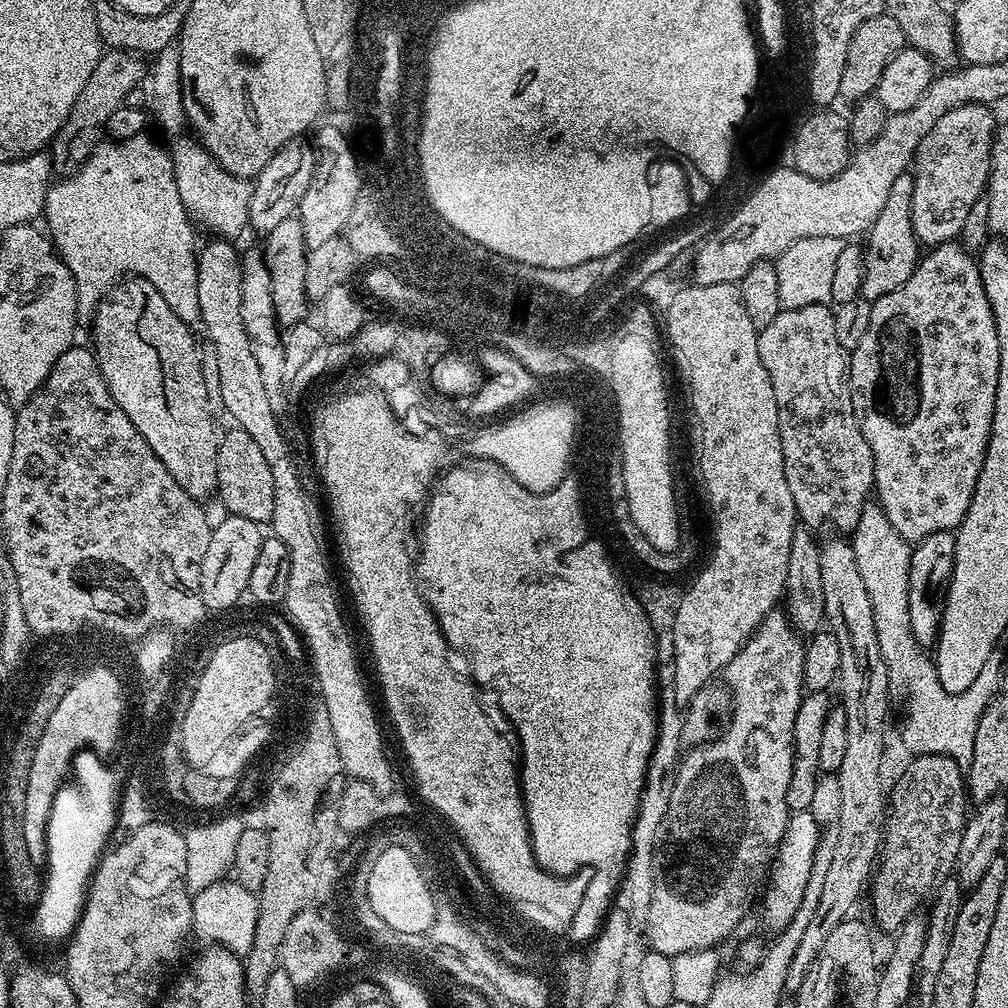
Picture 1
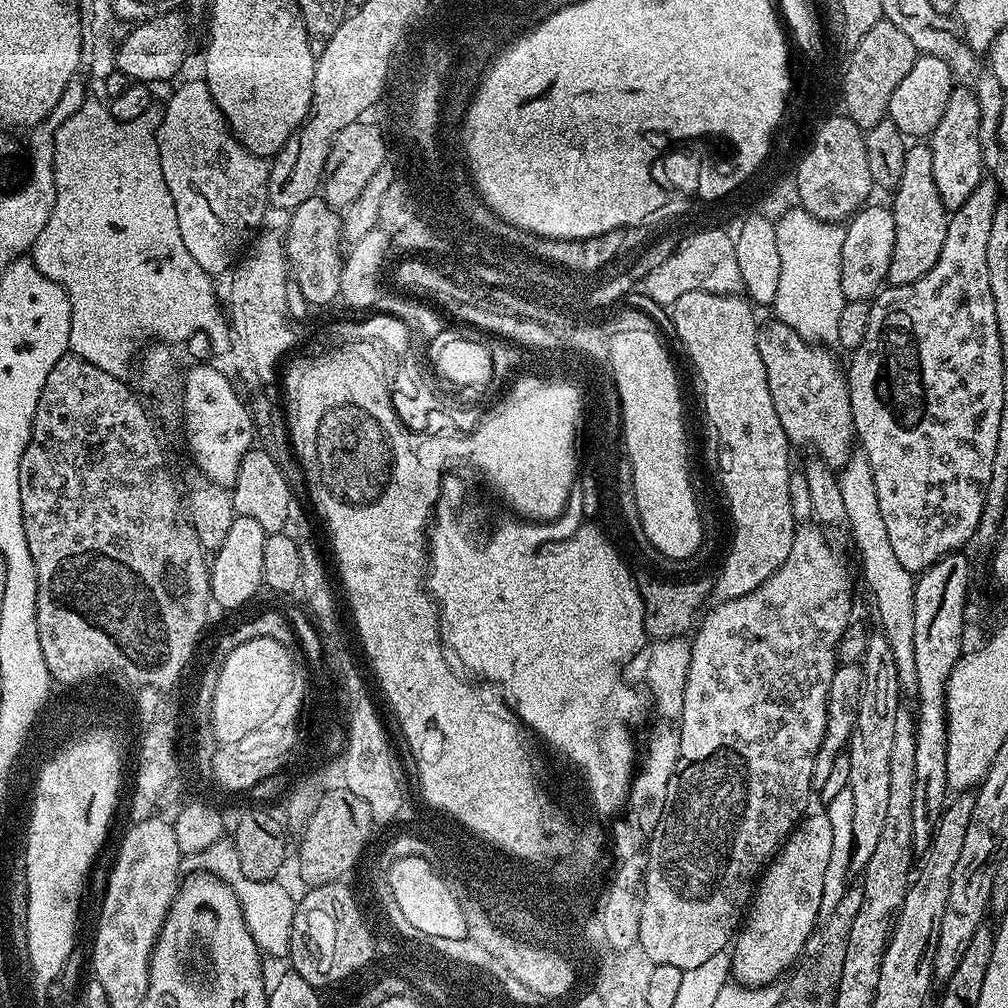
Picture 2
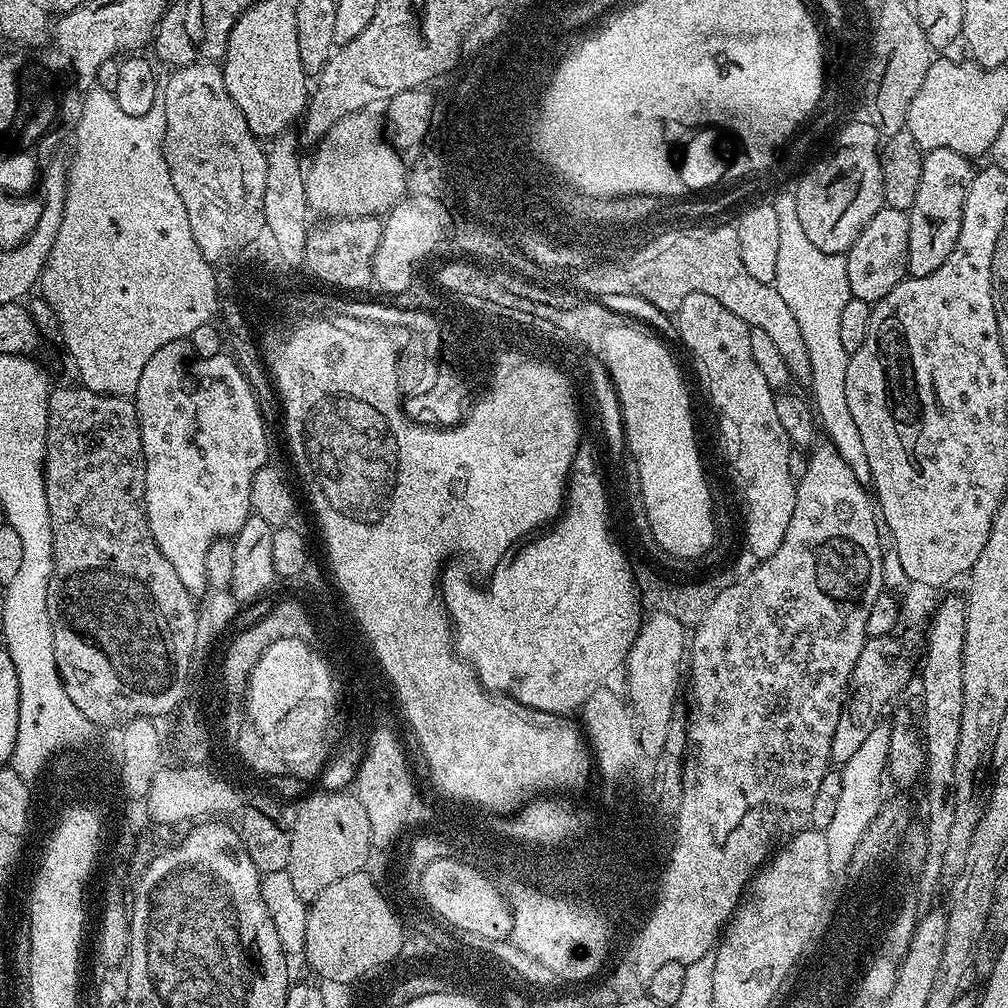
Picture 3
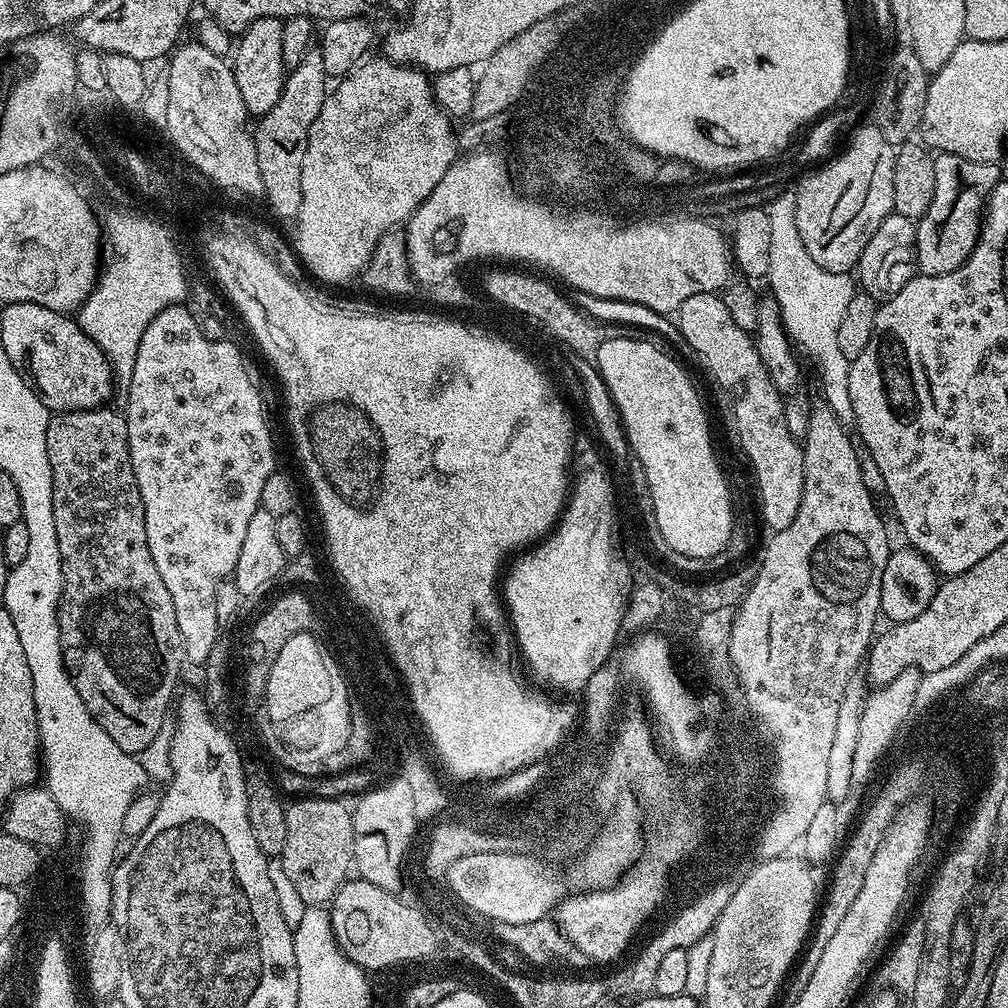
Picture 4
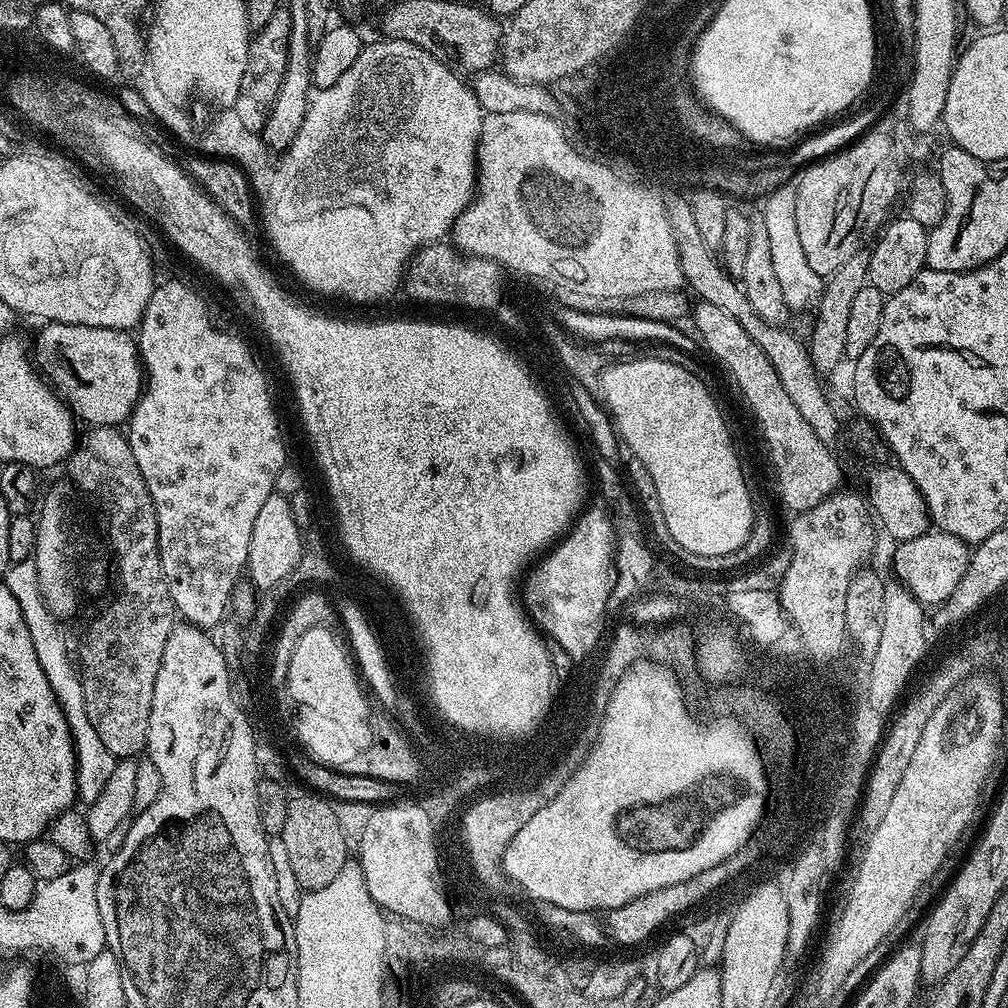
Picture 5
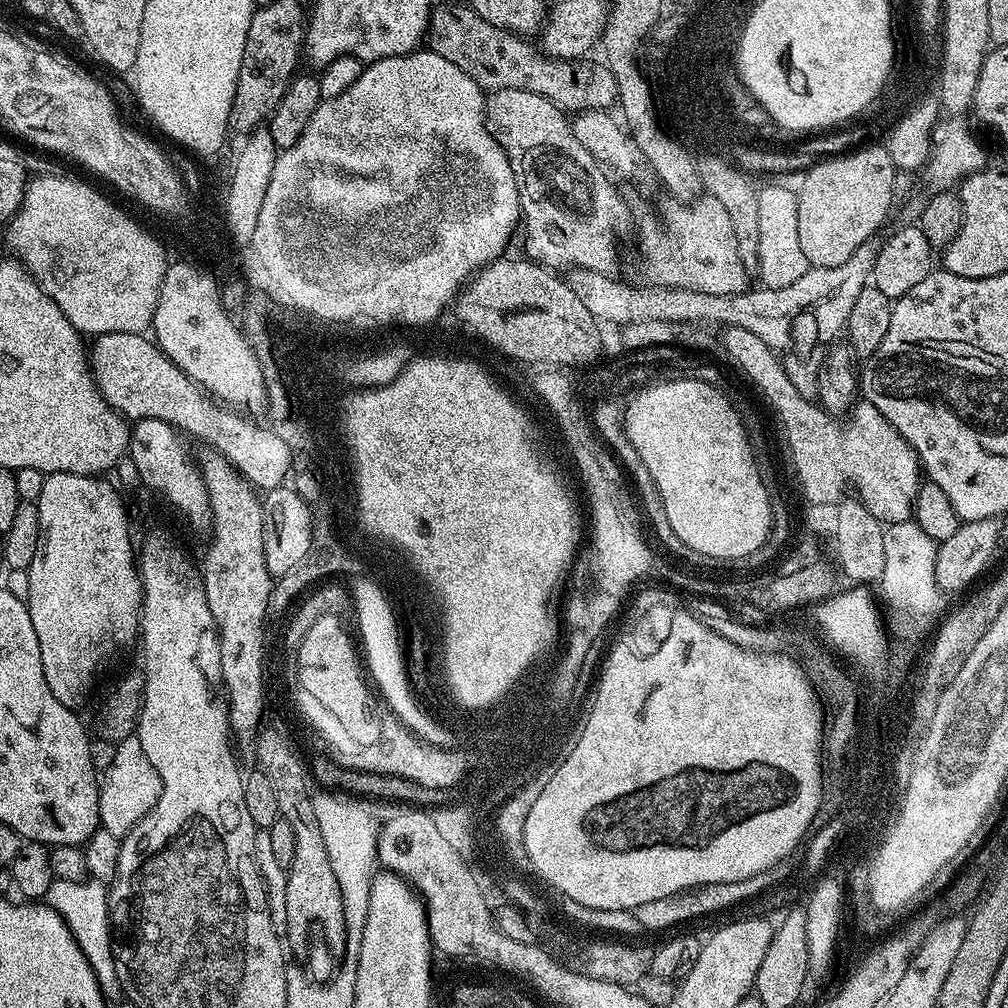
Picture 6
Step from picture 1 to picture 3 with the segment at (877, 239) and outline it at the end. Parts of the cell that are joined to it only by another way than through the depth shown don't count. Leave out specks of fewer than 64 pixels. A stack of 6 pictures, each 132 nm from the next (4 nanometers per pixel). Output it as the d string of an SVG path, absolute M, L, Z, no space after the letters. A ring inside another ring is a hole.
M939 148L924 152L922 182L918 182L914 206L907 211L910 222L908 276L934 274L934 270L946 262L950 250L954 250L954 242L958 242L958 230L962 230L962 206L966 202L970 182L977 174L972 164L969 157L954 150Z

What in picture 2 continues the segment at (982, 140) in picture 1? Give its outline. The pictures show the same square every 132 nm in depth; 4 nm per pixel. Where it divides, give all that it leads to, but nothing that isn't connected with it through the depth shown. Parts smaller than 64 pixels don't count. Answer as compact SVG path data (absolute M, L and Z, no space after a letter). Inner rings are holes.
M953 87L946 110L942 110L942 118L930 134L934 186L938 190L938 198L948 210L954 210L966 202L966 198L980 184L985 171L978 140L979 110L979 102L971 87Z

